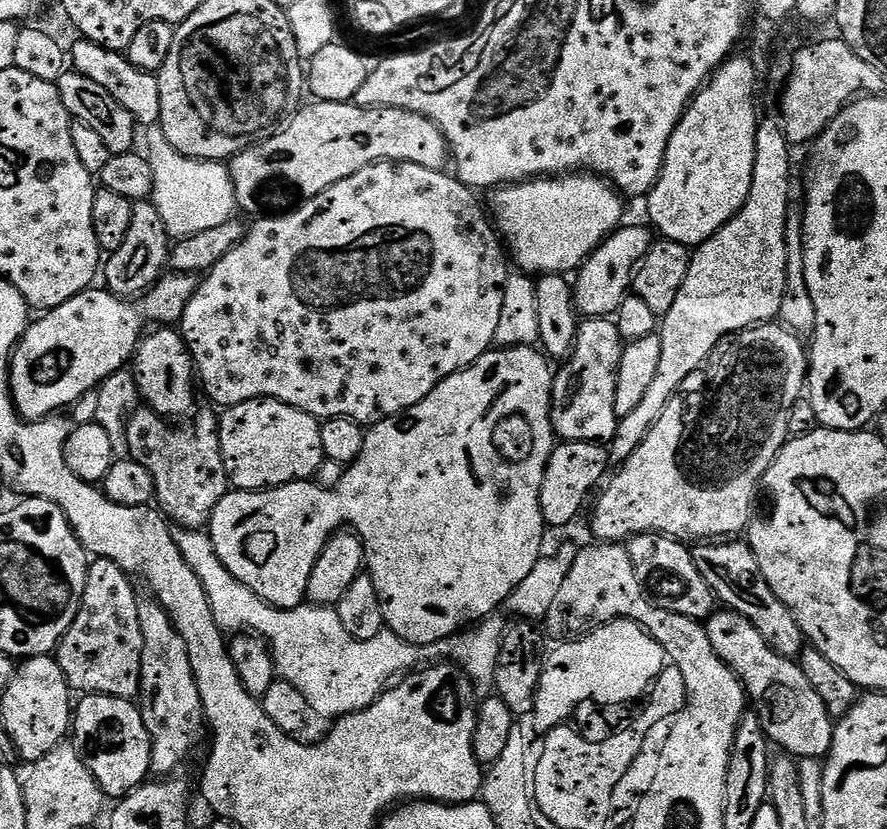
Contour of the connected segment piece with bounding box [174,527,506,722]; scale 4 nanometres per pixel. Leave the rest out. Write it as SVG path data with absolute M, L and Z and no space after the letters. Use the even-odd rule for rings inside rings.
M177 527L174 535L182 558L186 558L186 566L198 574L206 590L210 610L214 610L214 622L218 622L225 633L245 632L266 640L279 679L298 686L309 709L315 715L317 712L325 716L328 722L370 706L389 685L417 671L425 662L462 662L468 679L476 686L491 685L495 681L498 654L506 627L506 620L500 614L493 614L479 624L471 625L470 630L461 630L437 644L423 647L406 642L398 638L398 634L387 630L369 640L359 640L346 634L346 626L342 626L342 618L338 618L335 607L305 602L296 608L274 608L258 598L254 590L242 586L242 582L226 570L207 531ZM468 652L476 652L476 656L468 656Z

